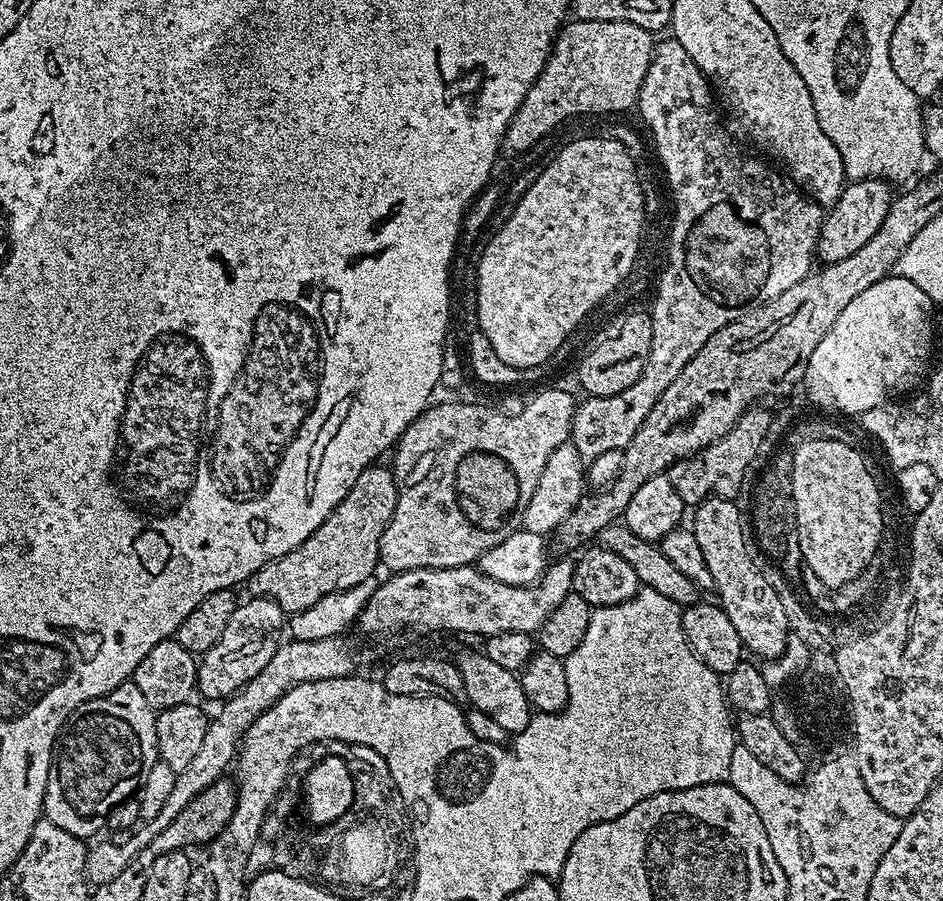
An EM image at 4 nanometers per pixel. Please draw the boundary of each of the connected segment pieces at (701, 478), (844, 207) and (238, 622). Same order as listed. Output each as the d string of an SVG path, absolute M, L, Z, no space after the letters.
M740 419L729 432L722 434L710 446L698 450L693 456L683 456L668 467L667 476L674 482L674 490L684 499L685 505L701 504L710 496L735 497L736 491L744 484L748 467L759 457L759 447L766 436L768 420Z
M883 178L853 180L845 183L844 193L835 204L827 209L824 225L820 228L820 237L816 243L816 256L824 264L842 262L842 258L850 258L857 250L862 250L874 234L878 234L878 226L886 222L886 214L892 209L894 199L893 185Z
M253 596L249 597L246 602L241 601L237 605L233 617L230 618L222 638L210 650L203 653L197 663L197 691L199 693L202 691L206 697L216 700L216 702L230 698L270 662L270 658L276 654L277 648L284 640L285 635L283 634L286 634L286 613L278 601L270 597Z

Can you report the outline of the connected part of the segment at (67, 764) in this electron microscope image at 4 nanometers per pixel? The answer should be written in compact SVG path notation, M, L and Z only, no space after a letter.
M133 682L119 684L105 696L79 704L68 716L52 758L52 769L44 795L43 815L47 820L81 838L89 838L100 827L103 829L107 825L110 810L114 810L118 802L129 799L141 787L148 771L158 761L156 718L157 713L147 702L142 690Z

